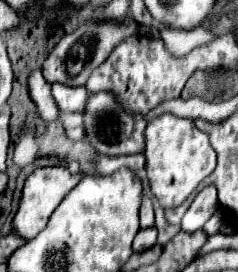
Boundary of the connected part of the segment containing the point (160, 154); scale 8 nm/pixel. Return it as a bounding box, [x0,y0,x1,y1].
[144,113,216,209]

